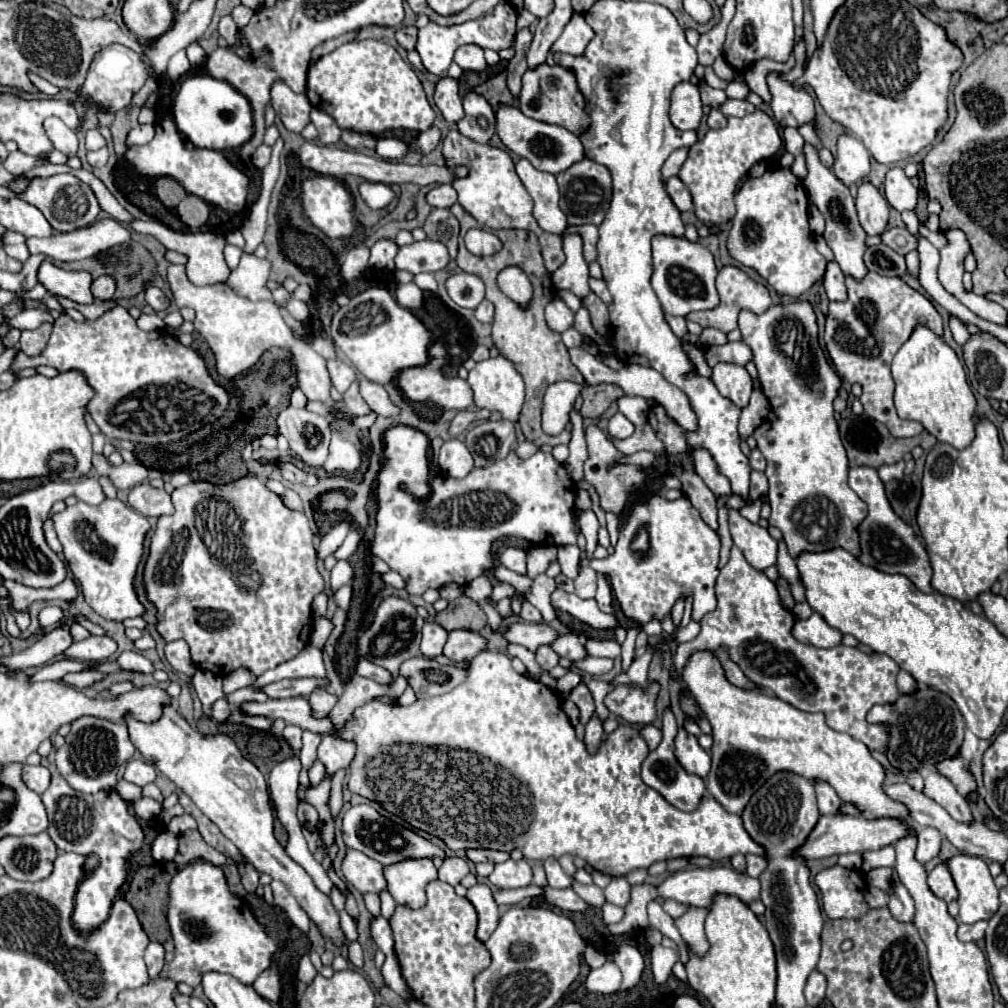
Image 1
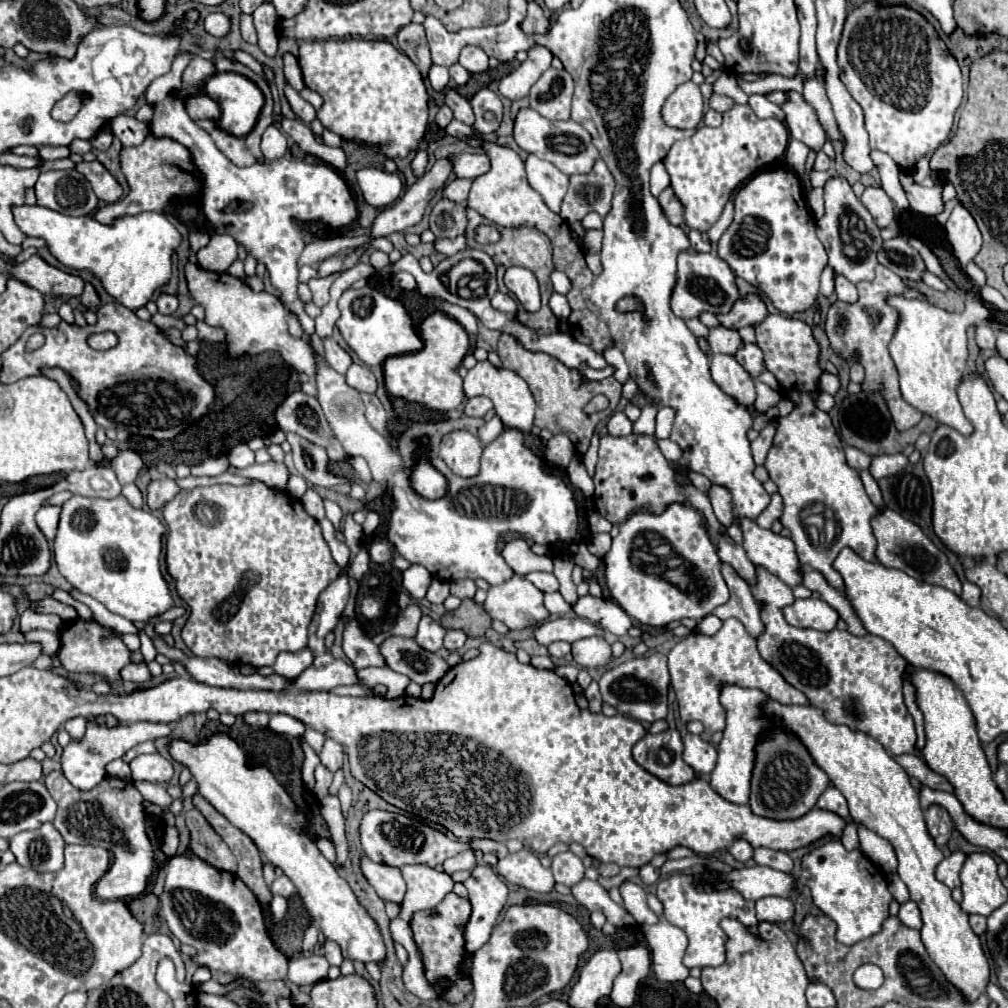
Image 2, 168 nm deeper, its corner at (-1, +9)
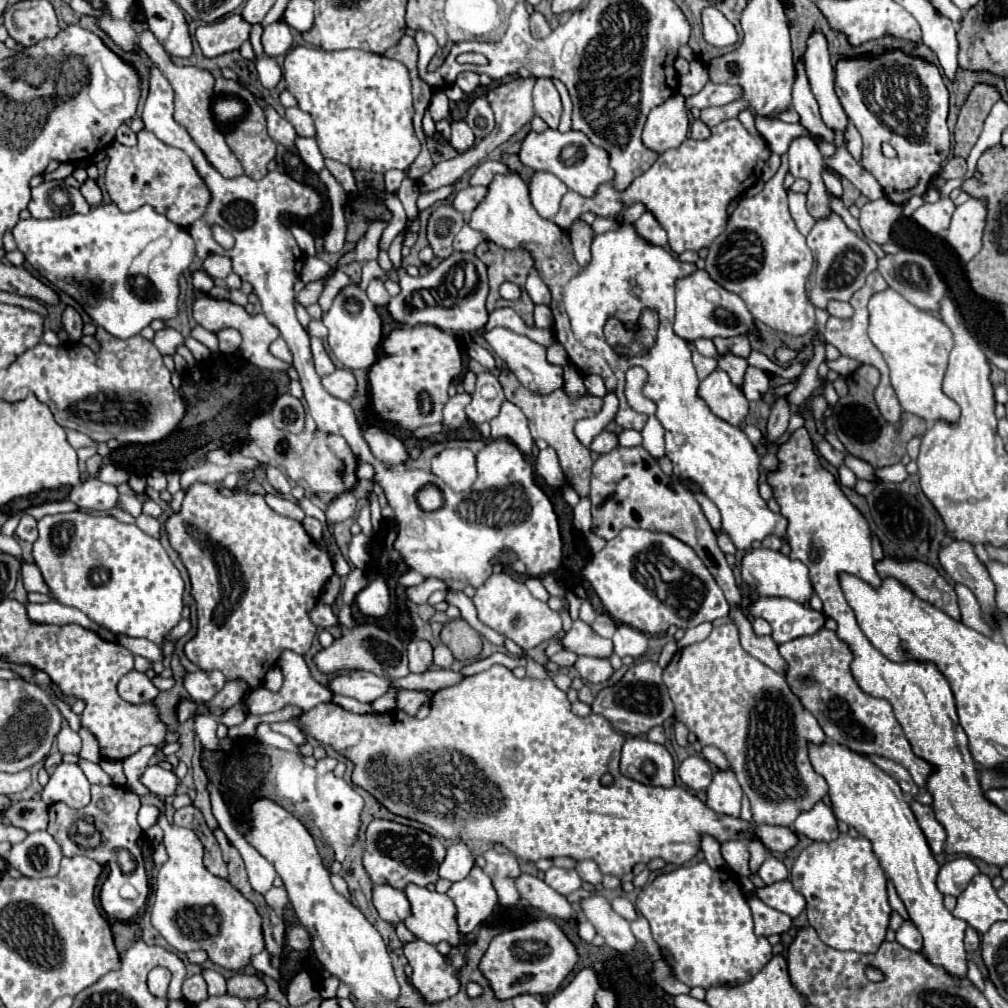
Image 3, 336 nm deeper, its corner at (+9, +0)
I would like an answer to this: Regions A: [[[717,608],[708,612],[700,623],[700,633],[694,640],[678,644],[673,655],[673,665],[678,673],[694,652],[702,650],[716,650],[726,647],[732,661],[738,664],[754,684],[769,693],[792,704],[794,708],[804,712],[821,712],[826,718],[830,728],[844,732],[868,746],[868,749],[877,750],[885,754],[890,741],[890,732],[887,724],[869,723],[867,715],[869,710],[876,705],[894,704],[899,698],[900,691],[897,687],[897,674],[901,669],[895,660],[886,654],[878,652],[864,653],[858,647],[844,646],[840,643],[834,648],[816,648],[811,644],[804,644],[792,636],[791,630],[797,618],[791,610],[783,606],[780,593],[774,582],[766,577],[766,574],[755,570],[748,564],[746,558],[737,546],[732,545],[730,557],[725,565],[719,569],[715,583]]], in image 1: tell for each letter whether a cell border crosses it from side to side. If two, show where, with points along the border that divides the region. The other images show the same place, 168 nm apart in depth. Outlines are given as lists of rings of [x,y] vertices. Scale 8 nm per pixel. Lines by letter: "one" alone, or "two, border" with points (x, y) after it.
A: one

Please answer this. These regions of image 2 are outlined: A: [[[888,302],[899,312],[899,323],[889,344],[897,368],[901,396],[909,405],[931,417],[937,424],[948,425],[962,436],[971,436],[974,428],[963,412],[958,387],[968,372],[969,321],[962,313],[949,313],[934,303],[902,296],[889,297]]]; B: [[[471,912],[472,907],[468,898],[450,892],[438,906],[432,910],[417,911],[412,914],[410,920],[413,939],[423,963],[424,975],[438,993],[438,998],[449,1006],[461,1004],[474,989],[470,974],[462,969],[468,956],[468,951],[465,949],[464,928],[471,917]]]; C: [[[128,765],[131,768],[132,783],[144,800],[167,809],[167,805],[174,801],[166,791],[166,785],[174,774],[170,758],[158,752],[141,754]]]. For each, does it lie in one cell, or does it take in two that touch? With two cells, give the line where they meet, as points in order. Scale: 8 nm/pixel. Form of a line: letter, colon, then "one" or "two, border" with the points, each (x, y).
A: one
B: one
C: two, border (132, 780), (146, 780), (165, 785)

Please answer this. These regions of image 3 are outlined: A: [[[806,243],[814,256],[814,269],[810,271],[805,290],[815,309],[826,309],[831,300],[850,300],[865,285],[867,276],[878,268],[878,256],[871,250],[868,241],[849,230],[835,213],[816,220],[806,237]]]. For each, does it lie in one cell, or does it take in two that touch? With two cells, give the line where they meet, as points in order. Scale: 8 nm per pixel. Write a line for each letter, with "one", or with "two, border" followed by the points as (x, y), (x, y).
A: one

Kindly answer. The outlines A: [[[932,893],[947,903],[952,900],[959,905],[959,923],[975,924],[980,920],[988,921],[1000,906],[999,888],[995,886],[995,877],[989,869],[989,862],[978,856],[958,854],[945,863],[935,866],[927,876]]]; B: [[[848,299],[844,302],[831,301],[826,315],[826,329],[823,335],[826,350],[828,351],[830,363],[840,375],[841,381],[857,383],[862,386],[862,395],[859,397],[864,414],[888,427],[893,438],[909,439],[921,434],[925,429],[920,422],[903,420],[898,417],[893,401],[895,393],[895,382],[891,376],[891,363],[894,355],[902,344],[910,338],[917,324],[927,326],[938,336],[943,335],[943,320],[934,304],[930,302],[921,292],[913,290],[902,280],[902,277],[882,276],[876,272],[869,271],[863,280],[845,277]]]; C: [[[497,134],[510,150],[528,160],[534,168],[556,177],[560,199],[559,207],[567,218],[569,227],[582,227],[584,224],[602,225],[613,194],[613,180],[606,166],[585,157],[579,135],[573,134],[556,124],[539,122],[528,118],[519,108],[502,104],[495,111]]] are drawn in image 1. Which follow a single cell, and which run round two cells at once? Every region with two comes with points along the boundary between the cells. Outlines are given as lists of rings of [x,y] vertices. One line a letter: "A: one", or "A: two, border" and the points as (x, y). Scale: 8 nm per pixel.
A: two, border (945, 862), (958, 893), (957, 900)
B: one
C: two, border (585, 157), (570, 166), (555, 176)

